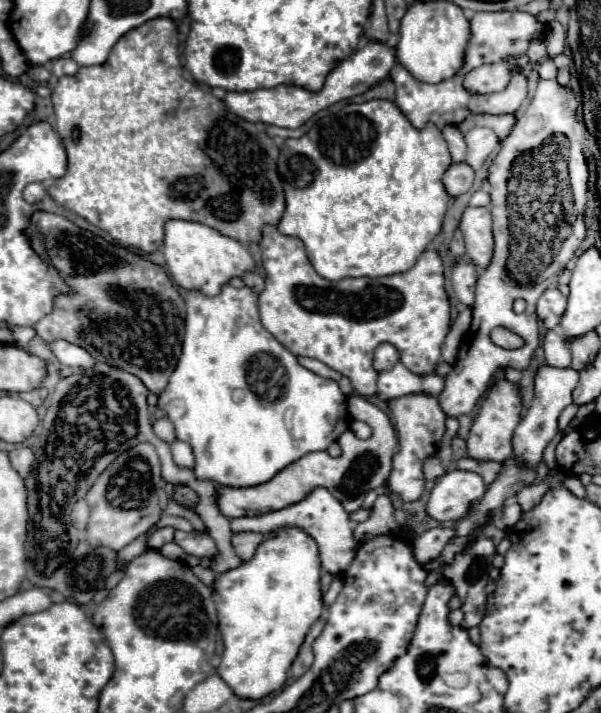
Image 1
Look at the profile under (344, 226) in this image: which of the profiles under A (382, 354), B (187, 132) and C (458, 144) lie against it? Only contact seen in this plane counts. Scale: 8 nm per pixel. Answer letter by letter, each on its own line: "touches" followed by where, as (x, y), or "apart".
A: apart
B: touches (281, 184)
C: touches (447, 146)

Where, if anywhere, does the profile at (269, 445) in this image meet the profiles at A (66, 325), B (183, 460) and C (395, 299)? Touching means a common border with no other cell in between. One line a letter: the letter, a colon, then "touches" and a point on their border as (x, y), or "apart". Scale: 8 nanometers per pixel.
A: touches (181, 347)
B: touches (191, 448)
C: touches (271, 332)

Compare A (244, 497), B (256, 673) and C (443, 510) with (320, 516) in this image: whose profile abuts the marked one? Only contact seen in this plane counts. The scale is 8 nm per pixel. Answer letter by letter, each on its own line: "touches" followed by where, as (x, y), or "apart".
A: touches (297, 502)
B: touches (309, 536)
C: apart

